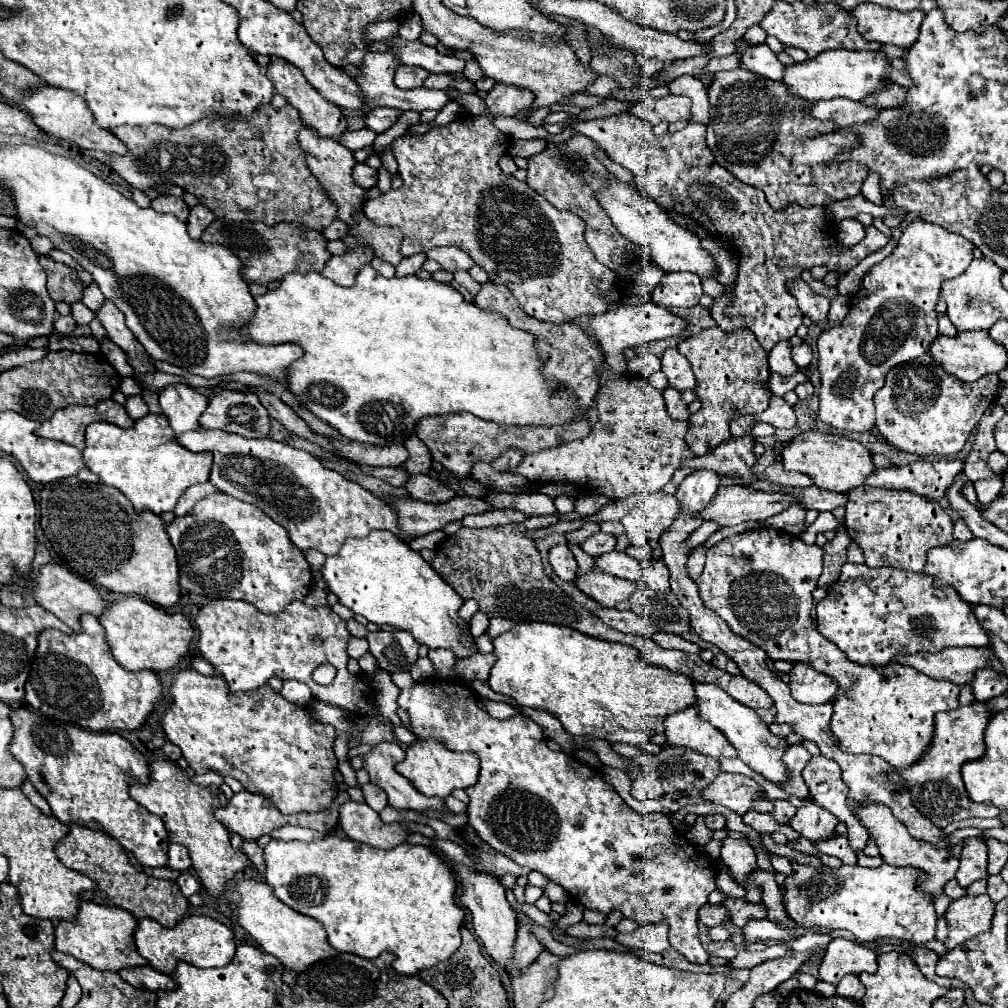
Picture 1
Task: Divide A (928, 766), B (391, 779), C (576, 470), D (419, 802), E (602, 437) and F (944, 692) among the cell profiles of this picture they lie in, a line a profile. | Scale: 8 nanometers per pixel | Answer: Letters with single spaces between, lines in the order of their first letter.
A
B D
C E
F

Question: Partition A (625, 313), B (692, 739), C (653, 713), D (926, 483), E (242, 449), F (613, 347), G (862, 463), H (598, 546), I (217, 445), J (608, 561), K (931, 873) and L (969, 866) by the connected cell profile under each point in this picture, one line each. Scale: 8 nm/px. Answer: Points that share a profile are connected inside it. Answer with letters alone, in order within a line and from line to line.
A F
B
C
D
E I
G
H
J
K
L

